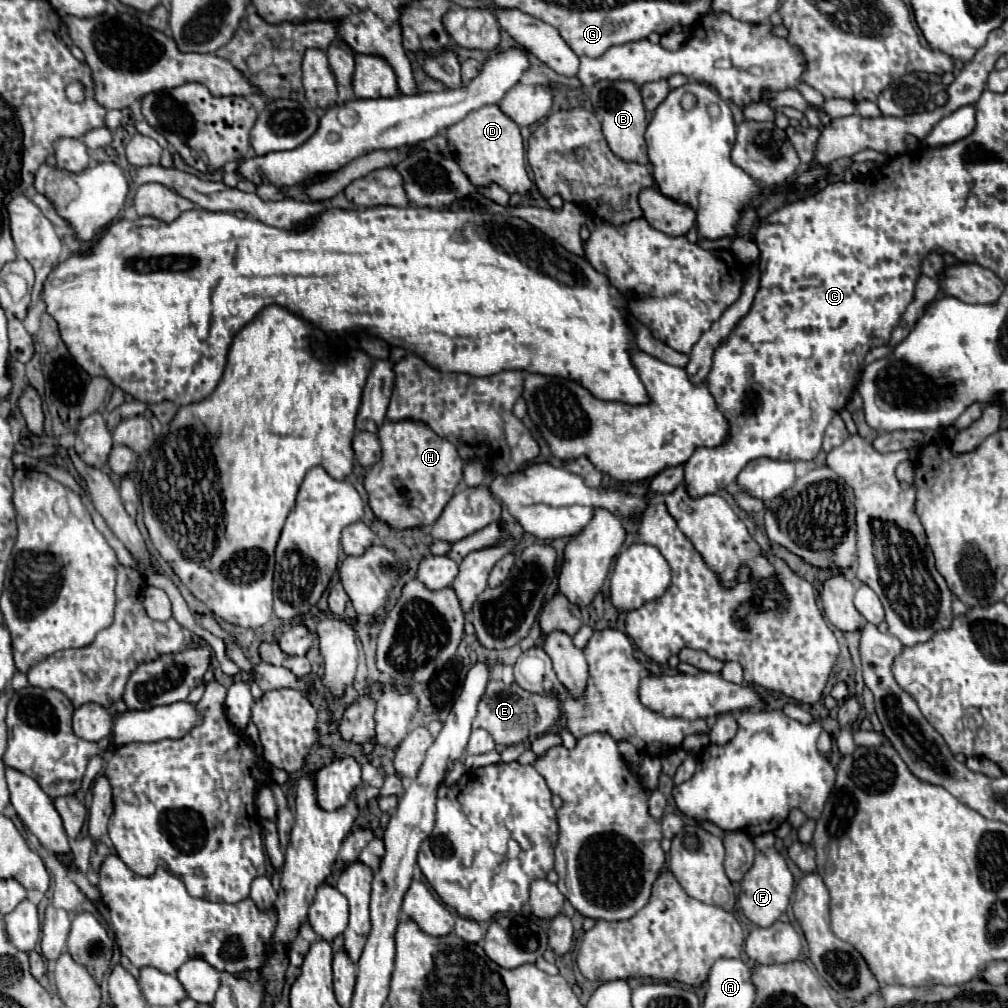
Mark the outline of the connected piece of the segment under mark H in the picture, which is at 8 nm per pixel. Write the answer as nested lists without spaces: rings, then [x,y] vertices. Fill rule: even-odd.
[[[386,421],[378,429],[378,439],[384,457],[364,477],[370,509],[382,523],[398,531],[434,525],[464,475],[464,461],[456,447],[448,439],[438,437],[426,425],[414,421]],[[414,489],[418,499],[412,497]]]

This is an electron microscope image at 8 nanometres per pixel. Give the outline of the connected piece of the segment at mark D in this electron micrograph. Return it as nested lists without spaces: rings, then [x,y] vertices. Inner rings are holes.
[[[484,105],[468,113],[460,123],[448,129],[446,137],[456,147],[458,165],[474,185],[486,185],[494,181],[510,195],[528,193],[532,189],[532,181],[524,163],[524,141],[520,127],[498,105]]]

